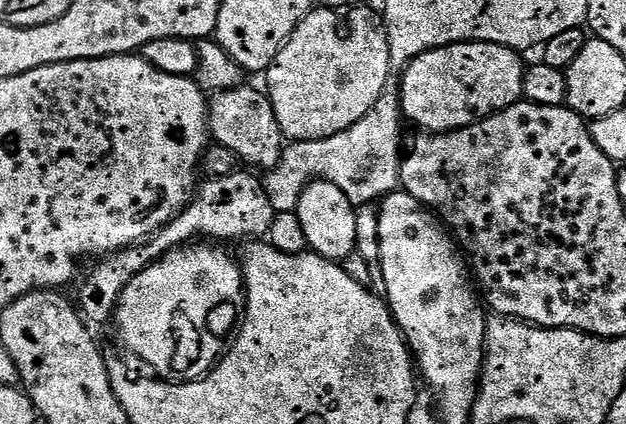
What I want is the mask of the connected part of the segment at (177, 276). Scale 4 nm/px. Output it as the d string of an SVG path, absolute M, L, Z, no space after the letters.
M210 245L214 247L182 247L179 251L173 249L167 250L162 258L145 267L140 274L129 283L124 289L124 293L118 299L116 308L116 324L118 323L118 335L122 338L122 343L138 359L154 367L163 380L171 382L193 382L207 375L214 367L215 363L222 358L228 347L228 340L235 334L240 320L244 315L246 306L246 285L242 281L242 269L237 258L234 259L226 251L221 251L221 246Z

